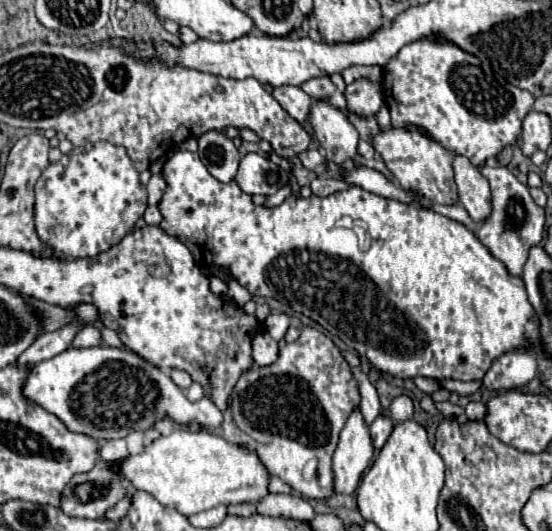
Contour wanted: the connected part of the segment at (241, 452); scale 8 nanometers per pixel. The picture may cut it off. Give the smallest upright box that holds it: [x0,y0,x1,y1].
[119,429,269,515]

